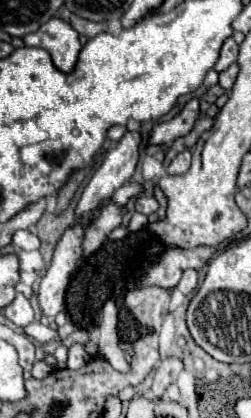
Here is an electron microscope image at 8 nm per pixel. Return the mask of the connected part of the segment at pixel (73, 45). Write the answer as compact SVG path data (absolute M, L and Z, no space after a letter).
M52 17L44 25L40 25L38 31L26 35L24 45L46 49L52 57L52 63L62 73L70 73L76 67L78 53L82 49L78 33L58 17Z

